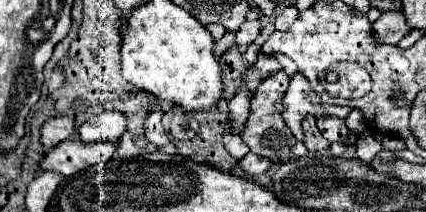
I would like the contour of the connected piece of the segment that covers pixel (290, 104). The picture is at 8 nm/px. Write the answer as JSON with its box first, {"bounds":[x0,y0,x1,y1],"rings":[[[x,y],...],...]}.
{"bounds":[282,73,352,142],"rings":[[[300,73],[291,76],[289,88],[282,100],[284,104],[282,116],[293,135],[301,142],[304,141],[304,135],[300,121],[306,119],[308,115],[312,117],[332,115],[338,119],[346,119],[348,113],[352,111],[350,107],[324,105],[320,97],[310,89],[308,79],[302,79]]]}

